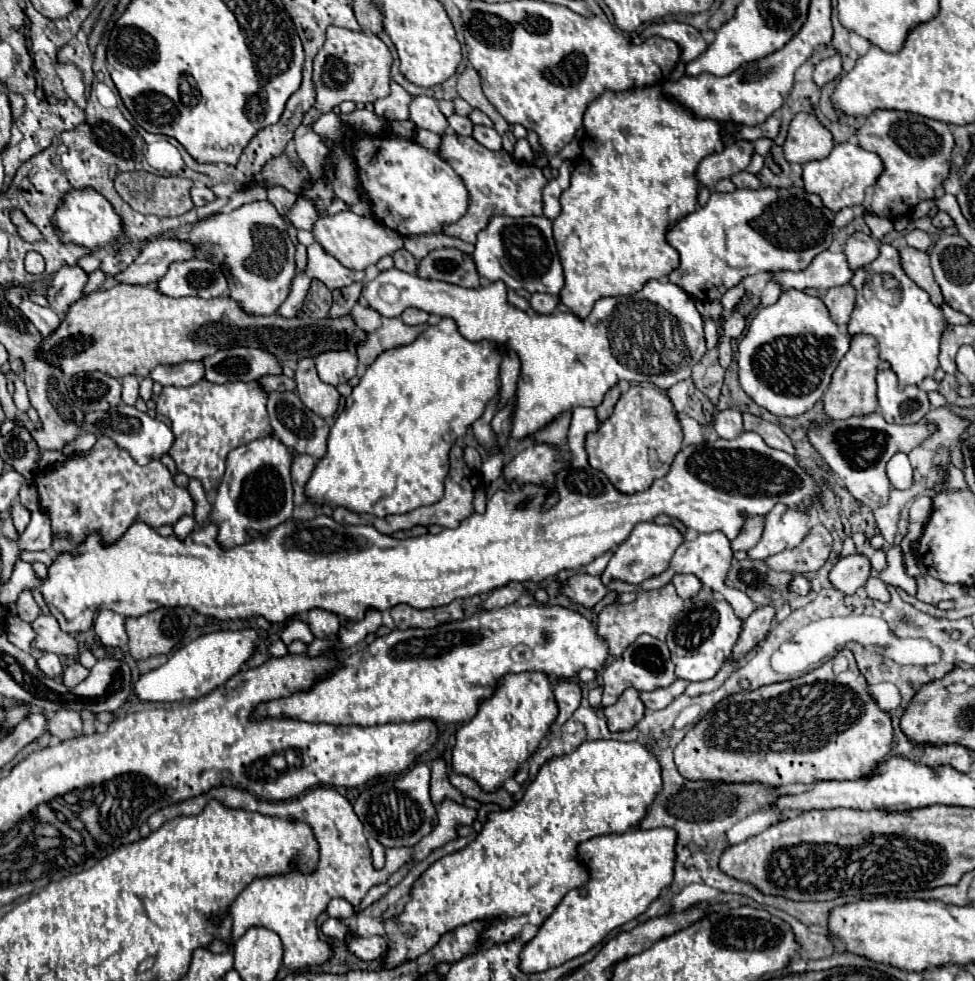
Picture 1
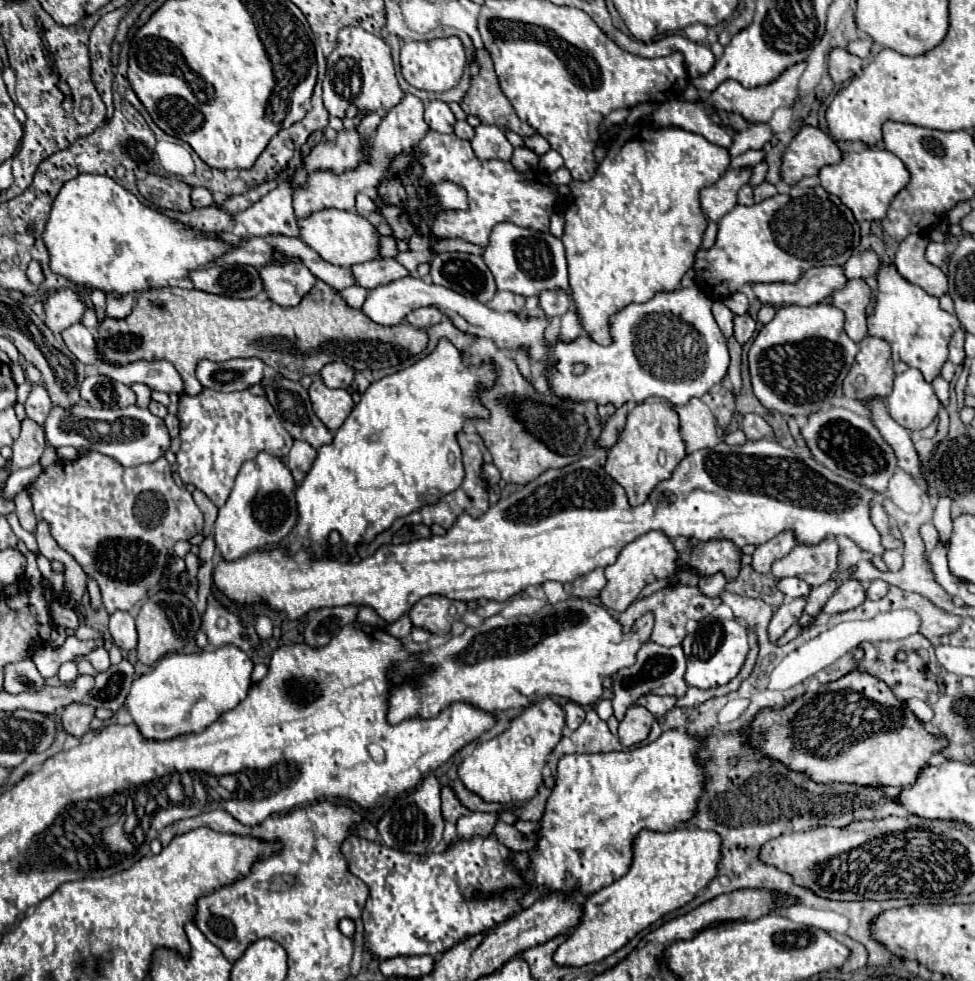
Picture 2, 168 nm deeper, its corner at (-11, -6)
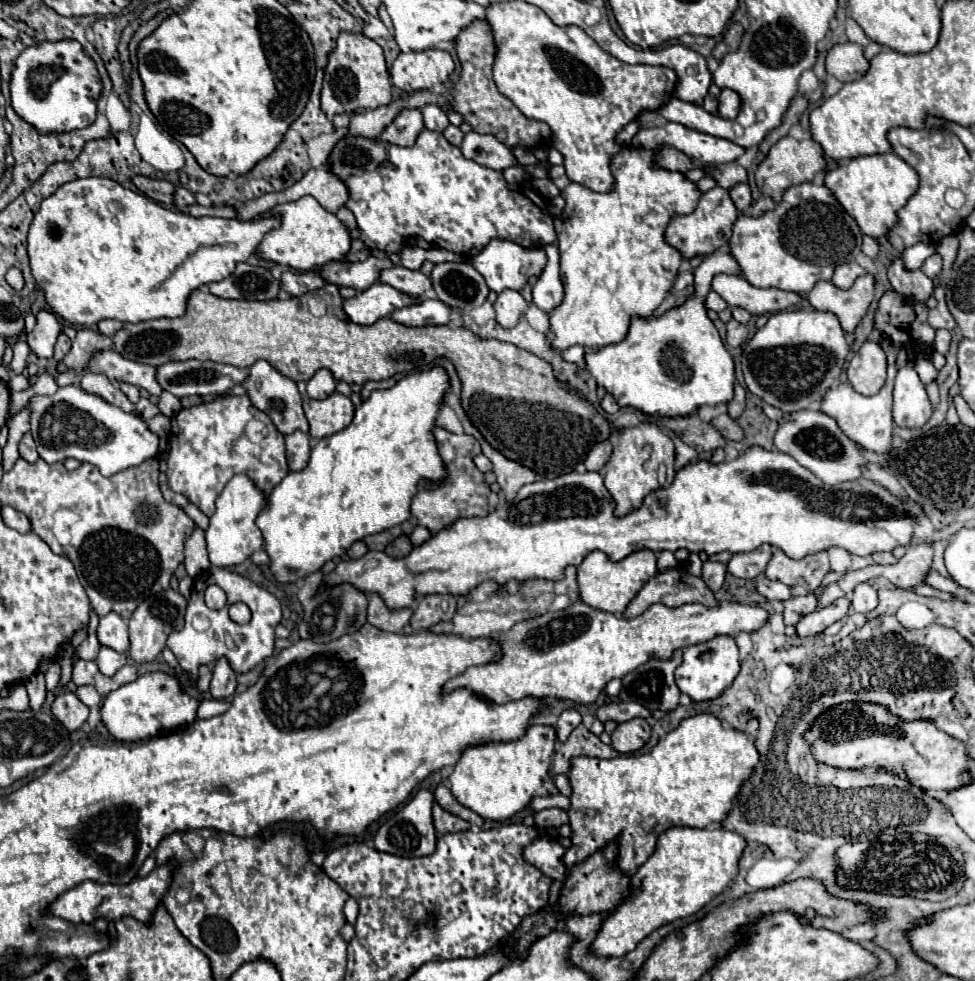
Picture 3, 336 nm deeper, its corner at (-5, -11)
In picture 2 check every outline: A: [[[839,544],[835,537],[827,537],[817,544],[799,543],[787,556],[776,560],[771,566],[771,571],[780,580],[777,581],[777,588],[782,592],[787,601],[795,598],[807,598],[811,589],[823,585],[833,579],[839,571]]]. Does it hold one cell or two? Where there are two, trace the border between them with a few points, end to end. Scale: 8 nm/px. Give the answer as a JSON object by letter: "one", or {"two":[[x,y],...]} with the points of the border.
{"A":{"two":[[780,579],[789,576],[799,577],[811,588]]}}

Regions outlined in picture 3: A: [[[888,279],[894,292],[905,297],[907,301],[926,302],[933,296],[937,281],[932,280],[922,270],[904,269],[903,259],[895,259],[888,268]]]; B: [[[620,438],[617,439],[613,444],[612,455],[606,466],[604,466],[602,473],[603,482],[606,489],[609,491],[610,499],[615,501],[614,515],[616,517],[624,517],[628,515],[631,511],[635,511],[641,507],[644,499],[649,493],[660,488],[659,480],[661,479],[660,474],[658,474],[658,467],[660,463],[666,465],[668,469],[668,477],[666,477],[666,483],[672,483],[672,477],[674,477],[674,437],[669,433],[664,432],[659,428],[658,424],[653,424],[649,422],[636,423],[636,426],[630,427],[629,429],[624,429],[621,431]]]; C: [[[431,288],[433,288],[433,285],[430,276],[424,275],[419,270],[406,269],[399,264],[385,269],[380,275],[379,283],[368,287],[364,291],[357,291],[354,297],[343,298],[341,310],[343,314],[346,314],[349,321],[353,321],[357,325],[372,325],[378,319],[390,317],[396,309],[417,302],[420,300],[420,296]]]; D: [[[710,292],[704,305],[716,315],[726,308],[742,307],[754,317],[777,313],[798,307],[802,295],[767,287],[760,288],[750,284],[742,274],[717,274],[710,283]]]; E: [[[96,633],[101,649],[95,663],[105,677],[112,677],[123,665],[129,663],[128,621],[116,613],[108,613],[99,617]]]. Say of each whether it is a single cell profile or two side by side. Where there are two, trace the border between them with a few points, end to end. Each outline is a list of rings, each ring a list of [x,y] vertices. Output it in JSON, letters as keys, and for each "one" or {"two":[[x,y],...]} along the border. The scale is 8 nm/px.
{"A":"one","B":"one","C":{"two":[[380,282],[386,282],[405,294],[418,298]]},"D":{"two":[[711,290],[721,298],[729,307]]},"E":{"two":[[101,647],[107,646],[126,653]]}}

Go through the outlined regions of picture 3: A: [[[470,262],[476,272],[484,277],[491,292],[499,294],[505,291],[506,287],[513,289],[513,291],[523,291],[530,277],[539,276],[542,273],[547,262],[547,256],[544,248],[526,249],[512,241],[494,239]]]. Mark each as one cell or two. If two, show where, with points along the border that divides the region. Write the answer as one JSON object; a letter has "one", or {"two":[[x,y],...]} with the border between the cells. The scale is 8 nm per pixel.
{"A":"one"}

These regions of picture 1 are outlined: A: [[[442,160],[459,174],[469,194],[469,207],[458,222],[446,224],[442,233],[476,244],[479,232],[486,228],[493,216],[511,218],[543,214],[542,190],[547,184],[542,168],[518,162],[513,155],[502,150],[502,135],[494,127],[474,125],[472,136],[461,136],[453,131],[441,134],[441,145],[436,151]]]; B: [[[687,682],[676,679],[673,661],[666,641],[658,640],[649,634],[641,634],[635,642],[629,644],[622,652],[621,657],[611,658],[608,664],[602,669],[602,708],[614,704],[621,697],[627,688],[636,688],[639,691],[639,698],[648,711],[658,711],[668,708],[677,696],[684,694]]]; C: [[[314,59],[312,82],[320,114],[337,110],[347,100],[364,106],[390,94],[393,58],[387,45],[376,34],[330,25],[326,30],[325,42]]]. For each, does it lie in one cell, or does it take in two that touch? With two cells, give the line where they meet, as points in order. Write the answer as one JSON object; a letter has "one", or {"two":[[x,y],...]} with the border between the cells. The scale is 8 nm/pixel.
{"A":{"two":[[471,137],[489,149],[501,149]]},"B":{"two":[[675,678],[664,687],[639,691]]},"C":"one"}

